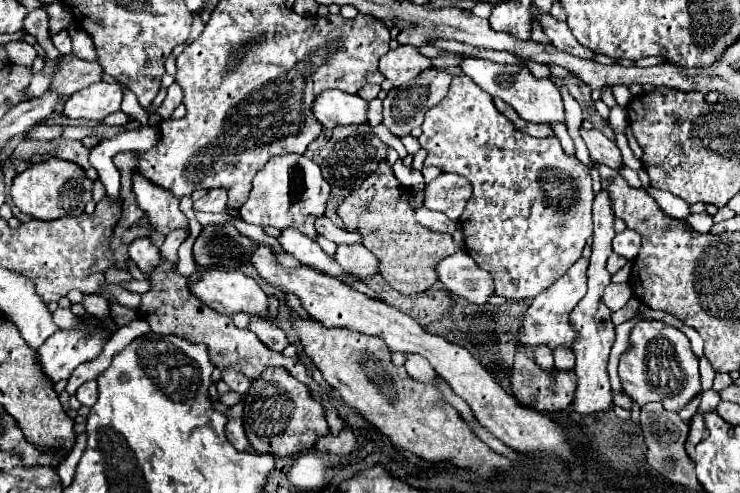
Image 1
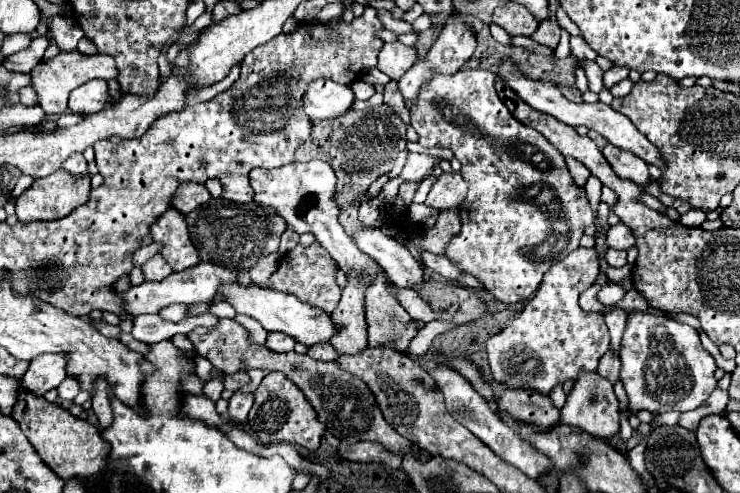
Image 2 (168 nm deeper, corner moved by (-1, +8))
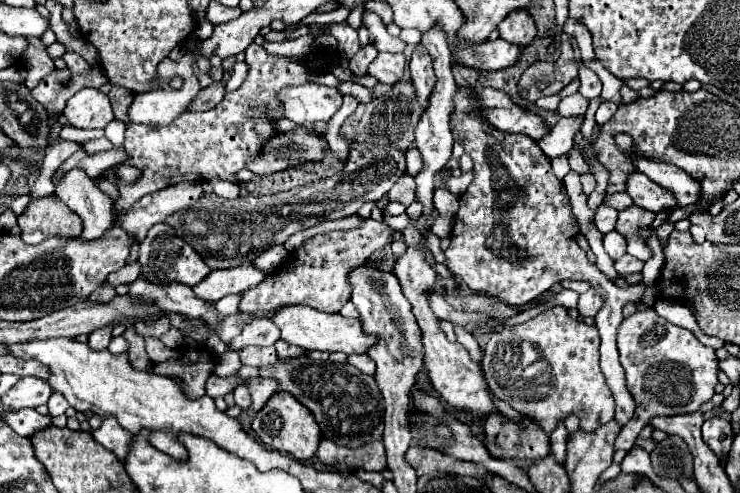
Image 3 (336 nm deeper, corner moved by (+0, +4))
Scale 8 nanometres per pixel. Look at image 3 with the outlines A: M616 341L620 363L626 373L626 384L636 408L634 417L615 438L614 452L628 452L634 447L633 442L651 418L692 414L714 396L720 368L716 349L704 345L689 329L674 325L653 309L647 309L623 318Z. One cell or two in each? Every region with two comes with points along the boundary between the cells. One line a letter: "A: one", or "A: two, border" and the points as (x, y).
A: one

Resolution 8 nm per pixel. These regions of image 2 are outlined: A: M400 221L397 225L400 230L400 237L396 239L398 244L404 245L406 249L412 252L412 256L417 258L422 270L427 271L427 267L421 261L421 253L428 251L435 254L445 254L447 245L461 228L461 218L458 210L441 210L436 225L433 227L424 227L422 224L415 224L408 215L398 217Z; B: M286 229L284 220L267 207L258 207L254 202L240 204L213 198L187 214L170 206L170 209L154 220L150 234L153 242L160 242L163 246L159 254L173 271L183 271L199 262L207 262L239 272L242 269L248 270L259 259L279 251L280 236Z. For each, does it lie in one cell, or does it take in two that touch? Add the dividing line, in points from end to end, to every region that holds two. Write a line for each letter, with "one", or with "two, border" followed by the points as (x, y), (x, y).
A: one
B: two, border (186, 214), (185, 219), (189, 237), (201, 261)

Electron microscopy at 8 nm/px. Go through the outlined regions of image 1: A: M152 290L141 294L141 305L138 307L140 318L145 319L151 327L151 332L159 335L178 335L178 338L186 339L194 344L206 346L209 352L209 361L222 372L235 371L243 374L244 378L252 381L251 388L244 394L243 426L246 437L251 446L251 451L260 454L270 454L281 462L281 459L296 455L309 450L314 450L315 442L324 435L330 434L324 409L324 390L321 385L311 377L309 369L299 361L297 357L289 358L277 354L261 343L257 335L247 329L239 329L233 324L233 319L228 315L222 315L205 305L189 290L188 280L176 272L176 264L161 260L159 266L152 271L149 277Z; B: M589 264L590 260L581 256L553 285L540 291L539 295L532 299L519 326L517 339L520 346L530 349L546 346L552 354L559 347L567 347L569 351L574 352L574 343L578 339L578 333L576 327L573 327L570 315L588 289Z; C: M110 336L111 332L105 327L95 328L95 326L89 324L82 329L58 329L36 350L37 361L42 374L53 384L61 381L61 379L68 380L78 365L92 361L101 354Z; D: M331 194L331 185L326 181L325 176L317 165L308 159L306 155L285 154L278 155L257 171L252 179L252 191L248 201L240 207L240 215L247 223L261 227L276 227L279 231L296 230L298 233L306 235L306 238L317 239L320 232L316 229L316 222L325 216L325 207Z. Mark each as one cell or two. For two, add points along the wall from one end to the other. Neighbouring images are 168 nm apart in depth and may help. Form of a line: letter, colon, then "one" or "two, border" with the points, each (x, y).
A: two, border (252, 381), (269, 366), (280, 366), (300, 381), (313, 398), (323, 404)
B: one
C: one
D: one

